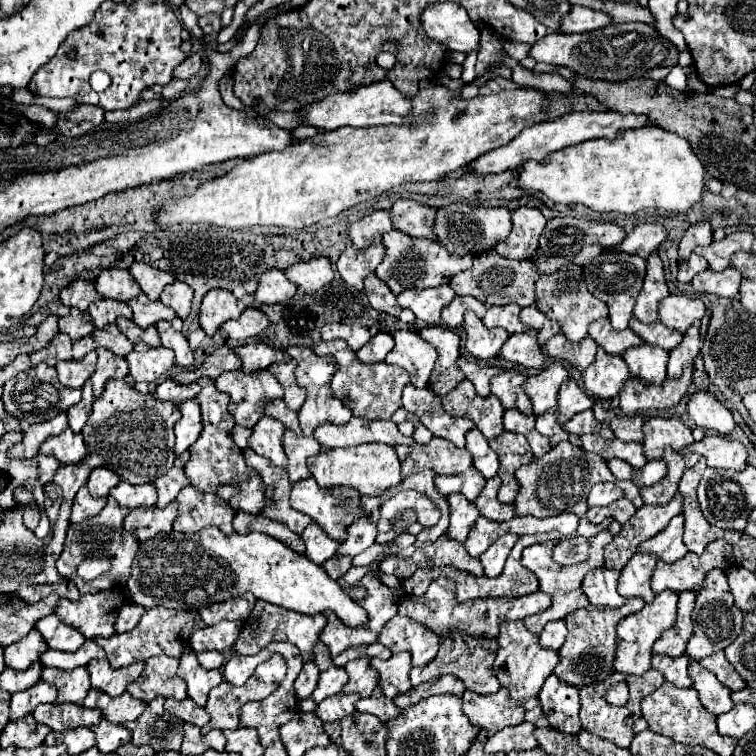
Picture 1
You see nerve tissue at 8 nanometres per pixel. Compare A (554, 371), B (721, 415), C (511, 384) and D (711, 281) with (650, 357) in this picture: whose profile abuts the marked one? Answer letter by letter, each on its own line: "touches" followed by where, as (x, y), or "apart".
A: apart
B: apart
C: apart
D: apart

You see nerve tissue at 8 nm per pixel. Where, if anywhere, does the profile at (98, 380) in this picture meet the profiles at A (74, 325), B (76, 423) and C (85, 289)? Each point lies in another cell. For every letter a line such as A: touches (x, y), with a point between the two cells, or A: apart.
A: apart
B: touches (92, 388)
C: apart

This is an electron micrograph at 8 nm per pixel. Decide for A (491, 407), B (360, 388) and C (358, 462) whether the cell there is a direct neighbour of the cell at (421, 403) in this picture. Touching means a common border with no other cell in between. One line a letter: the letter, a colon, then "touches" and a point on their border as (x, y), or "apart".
A: touches (455, 416)
B: touches (401, 394)
C: apart

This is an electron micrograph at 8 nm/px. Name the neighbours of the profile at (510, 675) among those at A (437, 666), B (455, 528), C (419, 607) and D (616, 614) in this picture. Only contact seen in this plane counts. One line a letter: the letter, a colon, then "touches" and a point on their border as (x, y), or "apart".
A: touches (493, 663)
B: apart
C: touches (506, 621)
D: touches (557, 663)

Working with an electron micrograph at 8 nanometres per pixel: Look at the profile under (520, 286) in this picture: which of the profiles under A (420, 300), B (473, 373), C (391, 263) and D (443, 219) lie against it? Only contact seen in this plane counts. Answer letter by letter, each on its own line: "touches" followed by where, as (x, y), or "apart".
A: touches (452, 288)
B: apart
C: touches (462, 271)
D: touches (484, 251)

